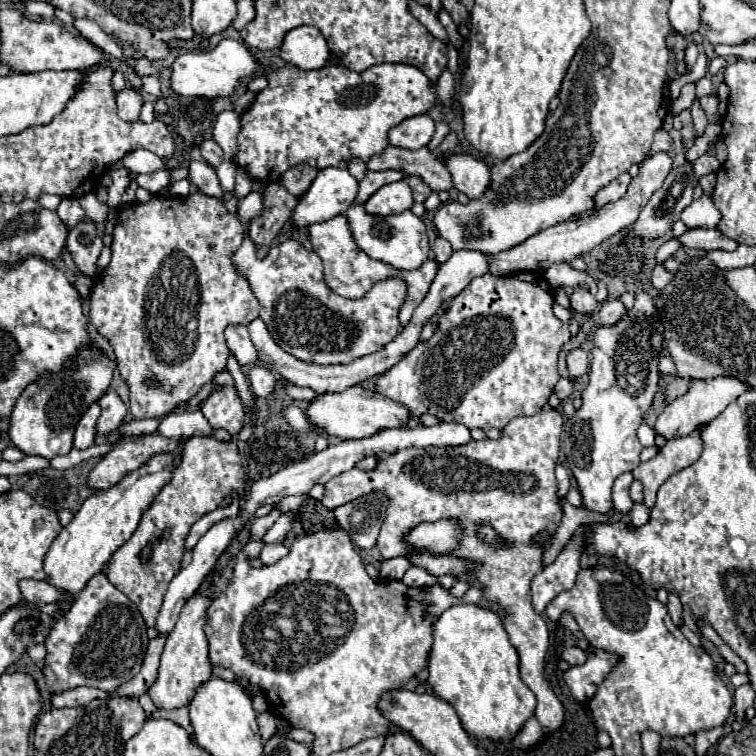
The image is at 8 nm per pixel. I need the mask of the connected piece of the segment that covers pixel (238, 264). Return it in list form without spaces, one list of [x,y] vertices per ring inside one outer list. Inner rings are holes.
[[[246,237],[230,259],[238,273],[248,279],[250,289],[260,303],[260,317],[272,339],[296,359],[318,365],[350,363],[358,357],[380,351],[400,331],[398,309],[404,303],[406,285],[398,277],[380,281],[366,293],[366,297],[350,301],[336,295],[326,285],[322,259],[314,251],[306,251],[294,239],[272,247],[264,259],[258,259],[254,257],[254,245]],[[350,321],[356,323],[356,329],[352,329],[354,325],[348,325]]]

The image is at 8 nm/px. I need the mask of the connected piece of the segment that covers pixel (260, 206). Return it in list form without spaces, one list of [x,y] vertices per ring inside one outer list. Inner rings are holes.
[[[252,191],[242,203],[240,203],[240,209],[238,209],[238,215],[244,217],[244,219],[254,219],[254,217],[260,217],[264,211],[264,195],[260,191]]]

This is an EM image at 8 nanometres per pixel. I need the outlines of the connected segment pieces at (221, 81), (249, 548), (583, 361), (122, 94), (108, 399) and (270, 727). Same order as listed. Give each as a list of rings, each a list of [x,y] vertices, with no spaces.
[[[222,39],[216,49],[206,53],[184,53],[178,55],[172,63],[172,89],[178,95],[184,97],[230,97],[234,93],[234,87],[244,77],[252,77],[258,71],[258,63],[248,51],[248,47],[234,39]]]
[[[248,541],[244,547],[242,547],[242,555],[246,559],[258,559],[260,557],[260,551],[262,551],[262,541]]]
[[[574,349],[568,355],[568,371],[572,377],[582,377],[584,373],[588,373],[588,365],[590,365],[590,359],[584,349]]]
[[[124,87],[122,91],[116,93],[116,103],[118,103],[118,115],[124,121],[136,121],[140,117],[140,109],[142,109],[142,91],[134,89],[134,87]]]
[[[108,389],[106,395],[98,401],[98,405],[102,407],[102,415],[98,421],[98,435],[106,435],[122,423],[122,419],[128,413],[128,407],[124,405],[124,401],[116,393],[116,389]]]
[[[260,713],[260,715],[258,715],[258,727],[260,727],[260,731],[262,731],[262,737],[264,737],[264,739],[270,739],[270,737],[274,735],[274,729],[276,729],[276,719],[274,719],[274,715],[270,715],[270,713]]]

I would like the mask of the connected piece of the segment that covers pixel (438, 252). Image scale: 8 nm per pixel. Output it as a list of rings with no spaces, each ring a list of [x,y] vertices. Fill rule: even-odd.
[[[436,237],[436,241],[432,243],[432,251],[434,251],[434,257],[436,257],[436,261],[440,261],[440,263],[444,263],[450,255],[452,255],[452,247],[450,247],[450,243],[444,239],[444,237]]]

